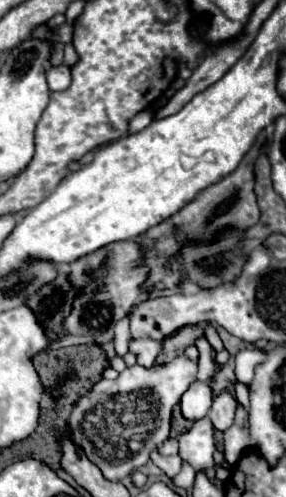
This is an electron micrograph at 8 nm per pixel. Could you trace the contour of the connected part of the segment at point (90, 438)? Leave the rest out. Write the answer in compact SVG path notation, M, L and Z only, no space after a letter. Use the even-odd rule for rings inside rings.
M195 345L183 349L175 361L153 363L151 367L129 367L115 381L101 379L93 389L79 399L71 417L69 429L75 445L83 447L87 457L101 469L105 479L121 481L131 471L149 461L151 451L169 437L171 411L181 395L197 379L199 351Z

